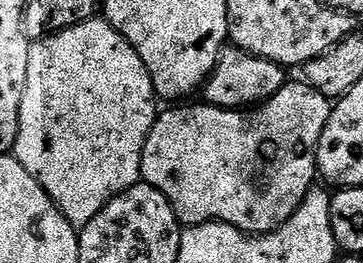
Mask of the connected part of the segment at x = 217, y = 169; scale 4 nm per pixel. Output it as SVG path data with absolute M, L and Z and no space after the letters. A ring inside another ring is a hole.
M289 80L286 81L282 90L275 92L275 96L271 96L266 102L252 108L224 110L218 106L211 106L208 104L200 104L201 106L177 104L172 108L165 108L169 110L162 109L160 113L158 113L157 119L153 122L151 132L143 144L141 177L147 185L151 188L155 188L159 192L163 192L163 196L169 198L171 208L176 212L182 227L199 226L203 225L205 222L216 220L218 222L231 224L236 230L241 230L244 234L250 236L272 234L273 231L278 230L284 222L291 220L291 216L297 211L299 204L303 204L307 192L314 189L316 182L313 181L318 181L317 140L319 137L319 118L317 122L317 102L319 103L319 96L315 92L315 88L311 88L304 80L297 80L297 82Z

